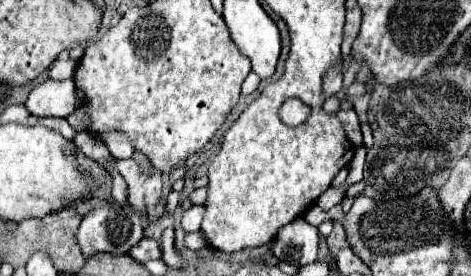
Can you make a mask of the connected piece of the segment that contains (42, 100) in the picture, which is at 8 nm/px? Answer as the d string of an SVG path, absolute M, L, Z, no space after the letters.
M46 79L36 85L26 99L28 111L38 117L68 117L76 105L76 85L72 79Z

